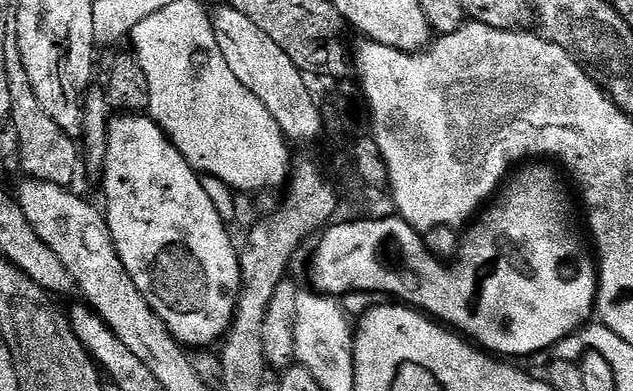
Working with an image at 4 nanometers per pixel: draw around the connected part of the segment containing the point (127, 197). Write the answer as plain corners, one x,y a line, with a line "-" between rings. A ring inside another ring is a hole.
117,115
109,122
109,142
107,143
107,155
105,156
105,205
103,212
106,221
109,222
109,230
113,236
115,247
119,251
119,259
123,259
123,267
127,267
127,275
135,279
135,287
147,299
147,303
155,311
155,315
171,331
171,335
183,347
189,345
209,345
220,342
225,333
229,330
229,324
233,322
233,312
237,309
237,294
241,291
241,258
238,246
233,246
233,241
229,238
227,223
215,211
211,204
211,199
207,199
207,191
203,191
203,183
196,169
192,169
187,163
187,159
175,148
172,141
165,136
157,122
148,115

